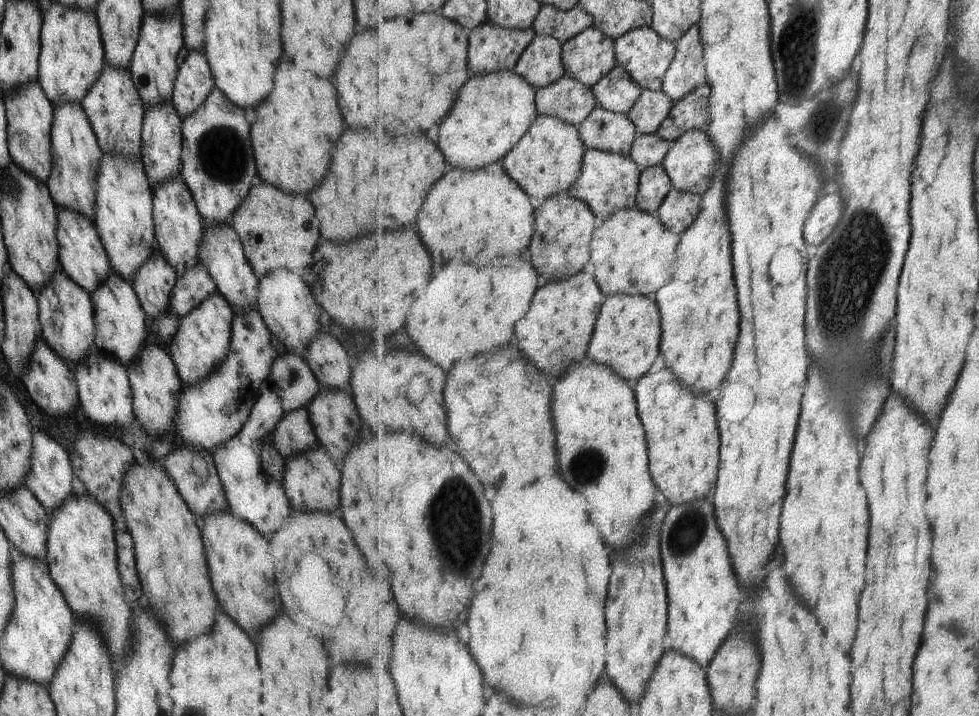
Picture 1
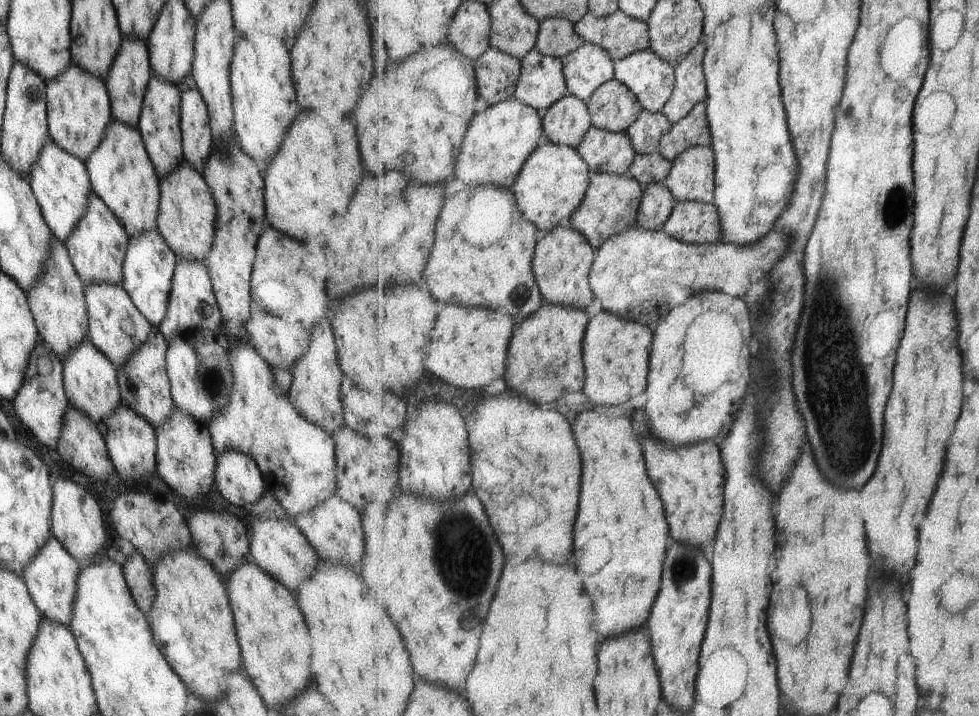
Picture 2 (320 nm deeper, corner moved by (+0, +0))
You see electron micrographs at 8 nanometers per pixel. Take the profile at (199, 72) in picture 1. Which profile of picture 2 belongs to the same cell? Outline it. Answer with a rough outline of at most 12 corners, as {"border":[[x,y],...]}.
{"border":[[180,92],[182,156],[200,175],[212,149],[201,93]]}

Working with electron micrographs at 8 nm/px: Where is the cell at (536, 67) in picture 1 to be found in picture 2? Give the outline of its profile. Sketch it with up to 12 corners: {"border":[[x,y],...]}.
{"border":[[533,49],[515,98],[544,113],[570,94],[561,57]]}

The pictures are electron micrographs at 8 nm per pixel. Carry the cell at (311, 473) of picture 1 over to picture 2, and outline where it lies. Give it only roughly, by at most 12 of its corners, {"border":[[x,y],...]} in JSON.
{"border":[[333,494],[292,522],[319,559],[363,556],[361,512]]}

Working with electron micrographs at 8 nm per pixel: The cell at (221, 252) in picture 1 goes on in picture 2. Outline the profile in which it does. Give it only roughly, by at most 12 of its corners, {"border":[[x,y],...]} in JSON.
{"border":[[251,303],[248,344],[271,367],[291,370],[313,327]]}

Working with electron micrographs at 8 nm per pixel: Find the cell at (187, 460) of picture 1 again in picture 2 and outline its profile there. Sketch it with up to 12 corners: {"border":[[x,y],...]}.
{"border":[[226,511],[186,520],[201,558],[227,576],[249,556],[243,524]]}

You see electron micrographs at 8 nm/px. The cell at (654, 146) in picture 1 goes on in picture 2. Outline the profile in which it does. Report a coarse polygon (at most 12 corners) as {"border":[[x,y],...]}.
{"border":[[638,154],[629,175],[643,186],[661,183],[673,163]]}

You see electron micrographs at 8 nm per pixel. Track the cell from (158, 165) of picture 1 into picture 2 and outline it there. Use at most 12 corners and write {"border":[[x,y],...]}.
{"border":[[184,158],[158,179],[157,231],[174,255],[205,260],[216,204]]}

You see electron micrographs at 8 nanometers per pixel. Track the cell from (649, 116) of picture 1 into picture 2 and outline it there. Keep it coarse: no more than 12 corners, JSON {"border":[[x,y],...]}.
{"border":[[643,111],[628,128],[637,154],[660,150],[673,122],[661,113]]}

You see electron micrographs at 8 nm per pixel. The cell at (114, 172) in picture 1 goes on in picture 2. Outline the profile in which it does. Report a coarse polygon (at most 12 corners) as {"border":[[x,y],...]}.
{"border":[[155,229],[128,238],[121,287],[153,327],[176,259]]}

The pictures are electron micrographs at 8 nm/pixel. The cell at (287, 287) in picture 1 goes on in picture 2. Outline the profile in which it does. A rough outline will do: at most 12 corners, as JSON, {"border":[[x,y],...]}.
{"border":[[329,322],[308,331],[288,401],[331,435],[344,425]]}

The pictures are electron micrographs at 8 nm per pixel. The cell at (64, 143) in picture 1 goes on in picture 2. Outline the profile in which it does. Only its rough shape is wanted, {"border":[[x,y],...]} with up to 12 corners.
{"border":[[91,191],[64,240],[84,285],[121,286],[128,236]]}

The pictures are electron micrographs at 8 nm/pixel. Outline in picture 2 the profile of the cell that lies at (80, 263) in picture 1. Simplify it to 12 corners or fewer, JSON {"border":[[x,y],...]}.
{"border":[[84,285],[88,340],[116,368],[150,333],[119,285]]}

